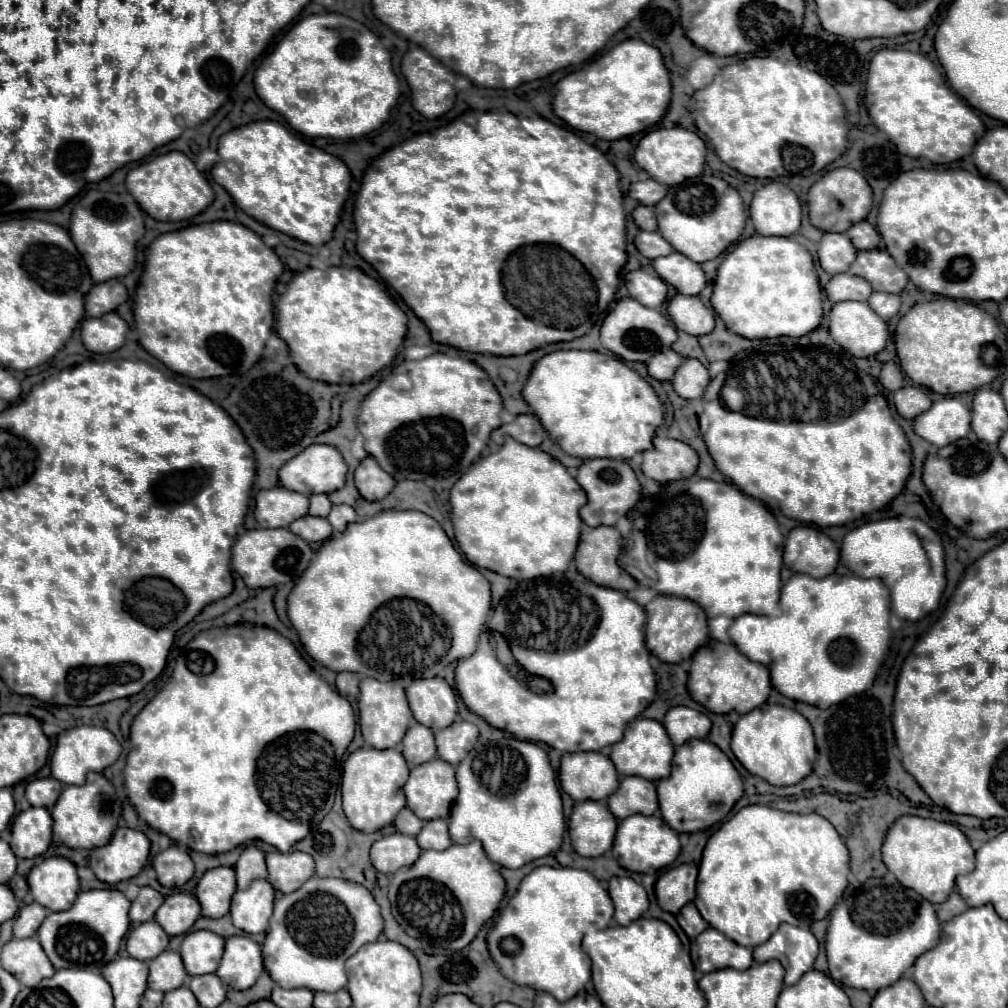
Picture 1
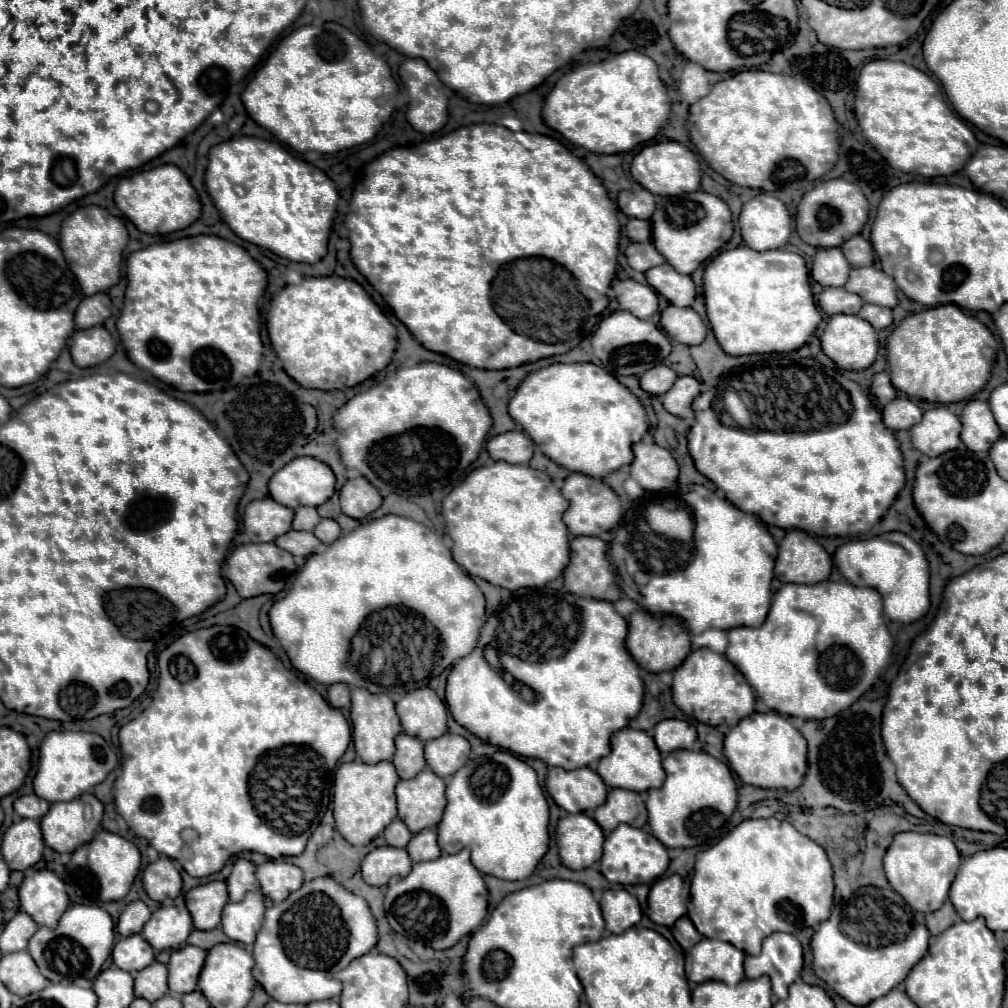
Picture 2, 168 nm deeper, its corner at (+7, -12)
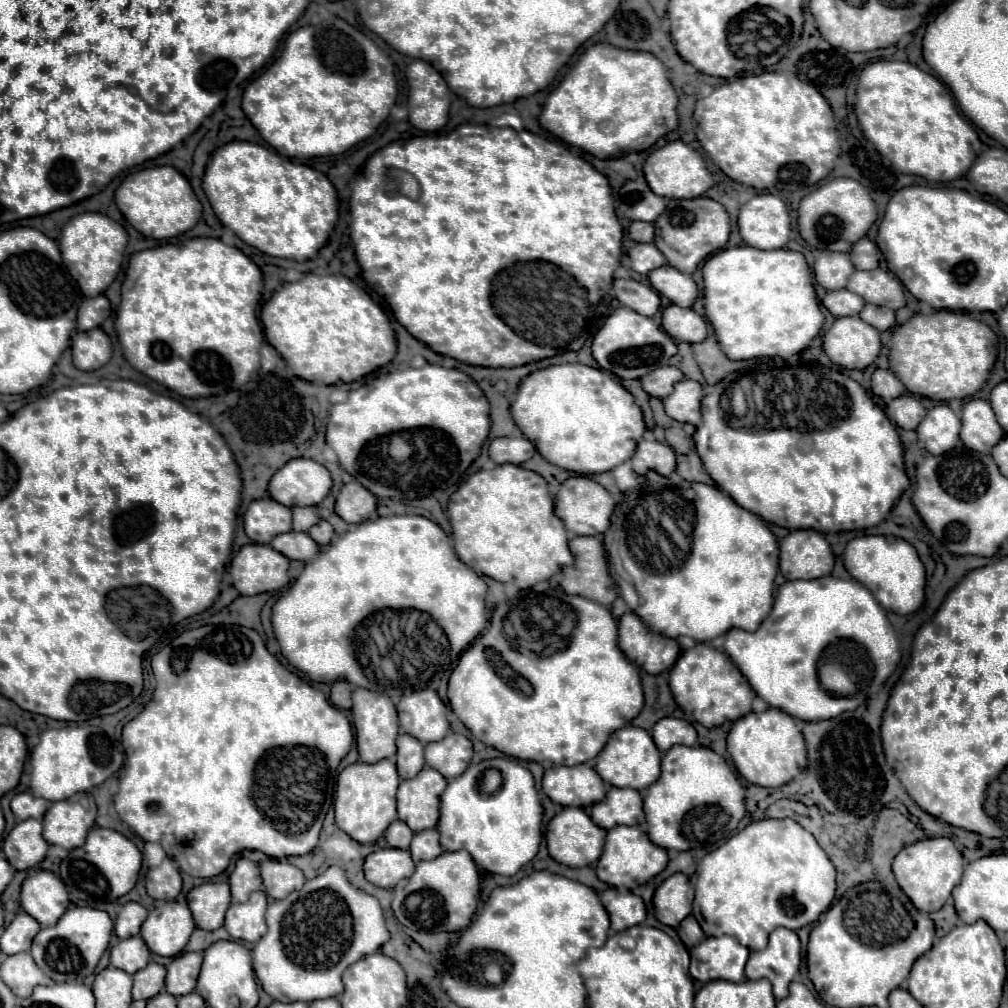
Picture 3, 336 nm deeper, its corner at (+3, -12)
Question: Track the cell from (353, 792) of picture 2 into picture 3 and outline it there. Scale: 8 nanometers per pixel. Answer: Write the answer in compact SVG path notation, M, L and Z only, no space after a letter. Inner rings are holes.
M382 759L378 763L352 763L344 767L338 775L336 787L336 823L338 827L350 835L354 841L362 845L374 845L376 839L386 831L386 827L396 819L396 789L398 789L398 773L392 759Z

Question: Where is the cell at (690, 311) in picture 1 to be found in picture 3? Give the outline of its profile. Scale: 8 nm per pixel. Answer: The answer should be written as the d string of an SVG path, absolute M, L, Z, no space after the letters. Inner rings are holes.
M668 305L662 311L662 327L670 337L686 343L700 343L708 333L706 321L696 311L678 305Z

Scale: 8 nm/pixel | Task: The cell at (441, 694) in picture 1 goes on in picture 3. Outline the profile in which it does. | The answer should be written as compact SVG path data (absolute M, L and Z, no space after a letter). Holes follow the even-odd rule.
M451 669L446 671L441 678L431 680L424 689L408 690L403 694L398 703L398 719L400 719L400 727L408 733L414 735L420 743L432 743L442 739L448 731L450 725L448 721L451 712L450 703L448 703L447 689L448 681L451 675Z

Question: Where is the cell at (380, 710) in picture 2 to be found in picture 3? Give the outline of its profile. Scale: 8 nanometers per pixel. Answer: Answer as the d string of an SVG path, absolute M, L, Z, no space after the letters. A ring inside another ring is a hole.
M356 689L352 693L352 715L354 715L354 731L360 759L364 763L376 763L380 759L392 757L396 753L396 735L398 735L398 715L390 697L382 693L374 693L368 689Z

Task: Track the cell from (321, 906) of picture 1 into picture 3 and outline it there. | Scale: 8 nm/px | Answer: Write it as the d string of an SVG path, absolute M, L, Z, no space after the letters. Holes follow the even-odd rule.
M328 867L322 875L306 881L300 891L294 891L286 899L270 903L266 909L266 925L268 925L266 935L252 949L254 973L262 983L264 991L280 1003L294 1001L310 1003L316 999L340 995L344 991L342 985L344 969L354 961L362 959L364 955L376 953L390 939L378 899L354 887L340 867Z

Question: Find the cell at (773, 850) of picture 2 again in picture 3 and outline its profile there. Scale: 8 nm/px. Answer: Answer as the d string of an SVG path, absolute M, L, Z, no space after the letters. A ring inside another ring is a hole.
M764 819L750 823L734 837L730 837L722 847L708 853L700 861L696 873L698 881L692 883L694 901L690 915L698 919L707 937L730 935L748 949L764 949L768 935L776 927L796 931L808 923L818 921L818 917L830 907L836 891L834 865L816 843L814 835L802 829L794 819Z

